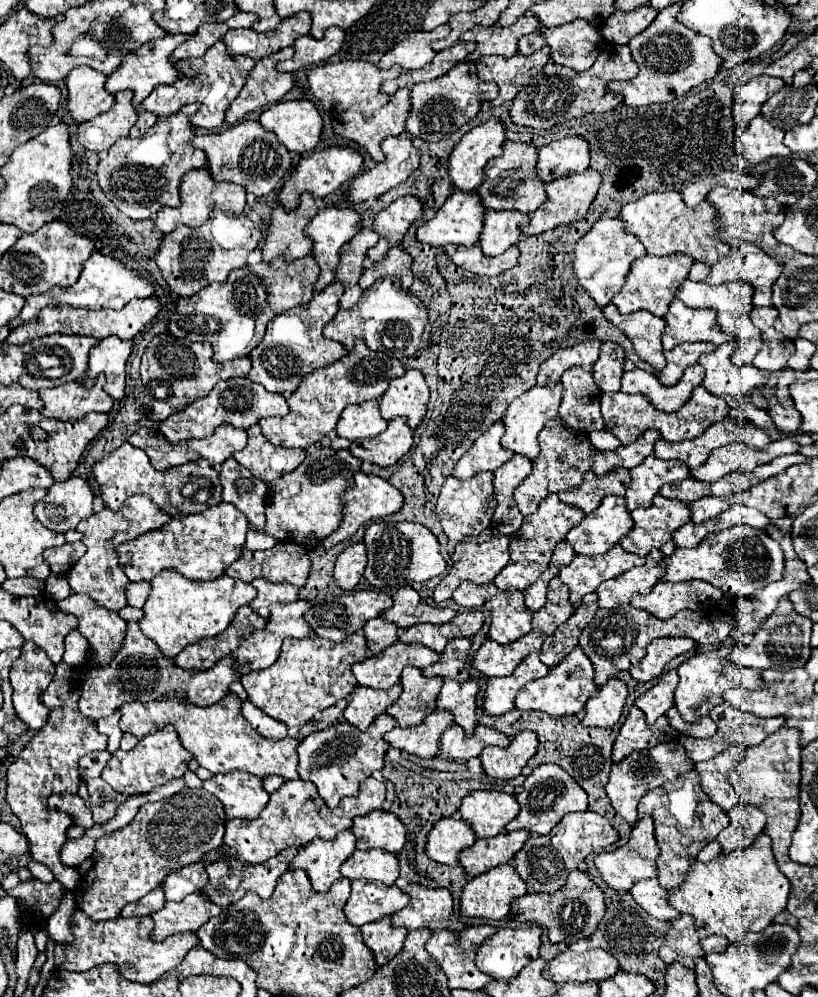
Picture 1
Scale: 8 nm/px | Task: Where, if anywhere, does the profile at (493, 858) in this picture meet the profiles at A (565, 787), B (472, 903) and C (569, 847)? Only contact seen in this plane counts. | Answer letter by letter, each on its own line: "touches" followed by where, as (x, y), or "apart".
A: touches (518, 830)
B: touches (493, 867)
C: touches (520, 848)

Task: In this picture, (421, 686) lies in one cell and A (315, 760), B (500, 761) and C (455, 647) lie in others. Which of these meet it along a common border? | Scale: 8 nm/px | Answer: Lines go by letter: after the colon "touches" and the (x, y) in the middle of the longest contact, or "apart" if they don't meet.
A: touches (392, 717)
B: apart
C: touches (431, 676)

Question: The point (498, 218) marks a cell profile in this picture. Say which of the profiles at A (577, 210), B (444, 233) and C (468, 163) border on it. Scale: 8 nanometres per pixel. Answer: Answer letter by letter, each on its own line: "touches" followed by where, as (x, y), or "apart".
A: touches (526, 224)
B: touches (482, 226)
C: apart

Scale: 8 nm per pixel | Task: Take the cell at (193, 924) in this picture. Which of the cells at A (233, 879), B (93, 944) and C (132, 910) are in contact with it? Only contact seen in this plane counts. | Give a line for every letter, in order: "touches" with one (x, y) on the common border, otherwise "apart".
A: touches (213, 901)
B: touches (169, 935)
C: touches (160, 908)

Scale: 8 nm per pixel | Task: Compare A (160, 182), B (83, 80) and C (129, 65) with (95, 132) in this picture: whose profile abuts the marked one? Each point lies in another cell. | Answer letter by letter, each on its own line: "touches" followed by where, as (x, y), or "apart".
A: touches (114, 143)
B: touches (100, 113)
C: touches (132, 96)

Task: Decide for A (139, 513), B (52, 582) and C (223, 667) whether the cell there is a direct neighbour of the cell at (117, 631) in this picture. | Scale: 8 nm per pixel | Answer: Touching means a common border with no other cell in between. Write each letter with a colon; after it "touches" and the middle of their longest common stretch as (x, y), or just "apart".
A: touches (95, 602)
B: touches (64, 598)
C: touches (116, 652)

